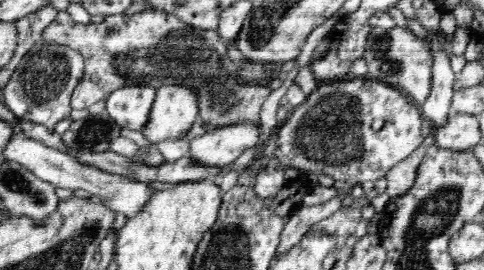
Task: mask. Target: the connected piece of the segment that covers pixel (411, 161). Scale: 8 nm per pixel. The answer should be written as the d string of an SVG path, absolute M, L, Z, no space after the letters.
M435 129L422 141L422 144L402 162L398 162L388 170L385 178L387 180L387 193L391 197L402 196L408 194L408 190L414 186L417 176L417 170L426 156L426 150L435 144Z

